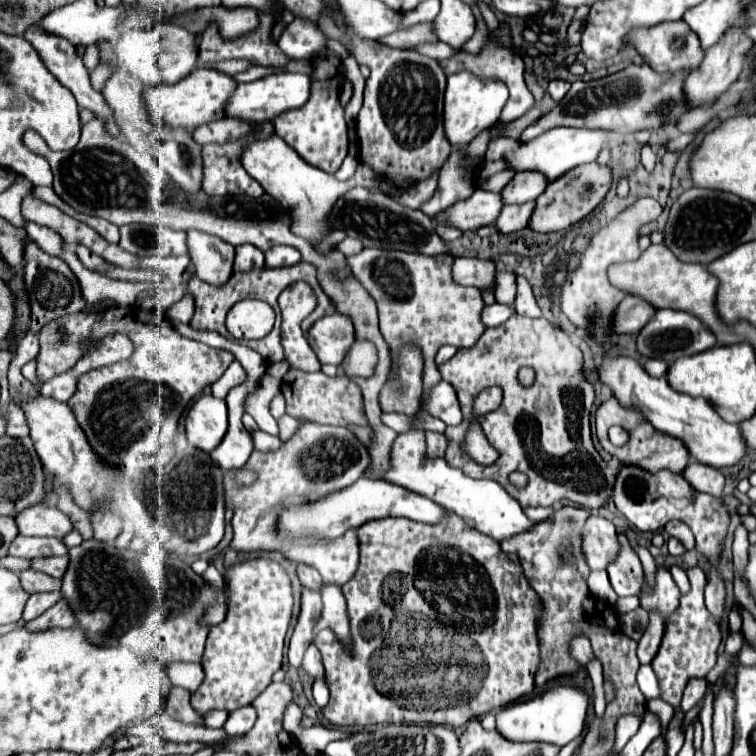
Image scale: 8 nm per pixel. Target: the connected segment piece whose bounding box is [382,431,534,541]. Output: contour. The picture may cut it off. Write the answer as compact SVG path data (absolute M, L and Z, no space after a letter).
M410 431L410 433L396 437L396 441L392 443L392 451L390 451L390 467L382 479L394 485L404 485L404 489L424 495L430 501L438 503L440 507L454 511L468 525L476 527L480 533L492 537L494 541L502 541L534 525L534 521L530 521L524 515L520 503L512 499L496 481L472 479L464 475L460 469L448 465L444 457L430 457L426 453L424 433L420 431Z

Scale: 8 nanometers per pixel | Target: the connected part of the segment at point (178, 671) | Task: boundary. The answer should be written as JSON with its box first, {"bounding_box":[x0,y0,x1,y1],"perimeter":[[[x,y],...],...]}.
{"bounding_box":[166,663,204,691],"perimeter":[[[170,663],[166,669],[170,681],[188,691],[196,691],[204,681],[204,671],[200,663]]]}

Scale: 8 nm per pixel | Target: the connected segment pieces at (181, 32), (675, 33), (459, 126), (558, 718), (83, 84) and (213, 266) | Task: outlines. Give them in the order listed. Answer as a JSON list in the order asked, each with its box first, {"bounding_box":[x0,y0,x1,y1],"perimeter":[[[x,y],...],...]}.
[{"bounding_box":[114,23,198,87],"perimeter":[[[156,23],[150,29],[132,29],[120,37],[114,47],[114,69],[124,69],[142,79],[144,85],[152,87],[158,83],[172,85],[184,79],[198,63],[198,41],[180,25]]]},{"bounding_box":[626,19,704,75],"perimeter":[[[682,19],[680,21],[662,21],[652,27],[632,27],[626,35],[626,41],[632,41],[632,45],[640,53],[640,57],[660,75],[692,71],[704,59],[704,51],[700,49],[700,41],[698,41],[696,33]]]},{"bounding_box":[444,73,508,147],"perimeter":[[[458,73],[448,77],[448,87],[444,94],[444,133],[446,139],[452,147],[456,145],[468,145],[480,131],[492,127],[500,113],[502,107],[506,105],[508,99],[508,89],[504,83],[498,81],[480,81],[472,73]]]},{"bounding_box":[496,685,588,747],"perimeter":[[[556,685],[538,699],[534,697],[530,701],[508,705],[506,709],[498,709],[496,711],[496,731],[504,739],[516,741],[516,743],[538,741],[538,743],[552,743],[552,745],[564,747],[582,733],[582,725],[586,719],[586,707],[588,707],[588,697],[580,689],[572,685]]]},{"bounding_box":[24,25,120,137],"perimeter":[[[30,25],[30,27],[24,31],[24,39],[26,39],[26,41],[38,51],[38,55],[42,57],[46,69],[48,69],[48,71],[50,71],[50,73],[52,73],[52,75],[54,75],[64,87],[68,87],[68,89],[72,91],[72,95],[74,95],[76,101],[78,101],[78,107],[82,107],[82,109],[90,109],[94,115],[104,117],[104,119],[106,119],[106,125],[108,125],[108,131],[110,131],[112,135],[120,137],[120,131],[116,129],[116,123],[112,121],[112,113],[110,113],[110,109],[108,109],[108,105],[106,105],[102,93],[98,93],[98,91],[92,89],[92,85],[90,85],[90,77],[88,77],[88,71],[86,71],[84,63],[82,63],[82,59],[76,57],[76,49],[74,49],[74,45],[72,45],[68,39],[64,39],[64,37],[58,37],[58,35],[52,35],[52,33],[42,31],[38,25]]]},{"bounding_box":[188,233,234,285],"perimeter":[[[188,233],[190,259],[194,263],[194,275],[210,285],[224,285],[232,275],[234,247],[218,241],[218,237],[206,233]]]}]

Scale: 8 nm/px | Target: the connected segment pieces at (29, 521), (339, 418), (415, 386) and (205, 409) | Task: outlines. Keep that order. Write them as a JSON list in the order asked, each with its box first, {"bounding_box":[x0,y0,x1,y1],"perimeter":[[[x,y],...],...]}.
[{"bounding_box":[16,503,74,539],"perimeter":[[[48,503],[34,505],[32,509],[20,513],[16,517],[16,523],[22,535],[38,535],[38,537],[62,539],[74,529],[72,521],[62,511],[58,511]]]},{"bounding_box":[282,369,368,425],"perimeter":[[[290,369],[282,379],[282,395],[286,397],[286,413],[292,417],[302,417],[322,425],[368,425],[361,391],[353,381],[331,381],[321,370],[304,373],[298,369]]]},{"bounding_box":[380,347,422,415],"perimeter":[[[406,347],[398,359],[398,379],[388,381],[380,393],[380,405],[384,411],[396,411],[414,415],[418,411],[418,399],[422,393],[422,353],[420,349]]]},{"bounding_box":[186,395,228,453],"perimeter":[[[212,395],[200,397],[186,415],[186,439],[192,447],[210,453],[216,449],[228,429],[226,401]]]}]

